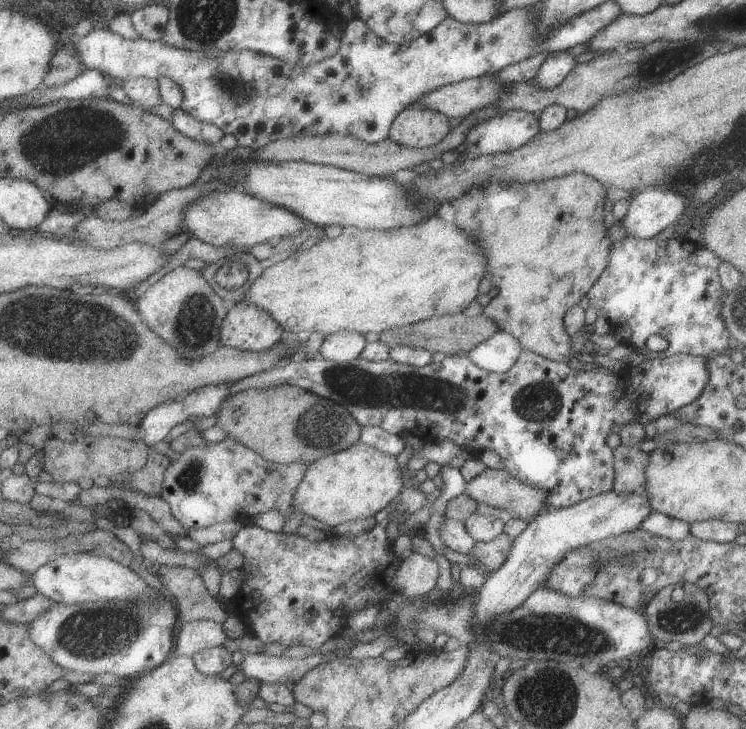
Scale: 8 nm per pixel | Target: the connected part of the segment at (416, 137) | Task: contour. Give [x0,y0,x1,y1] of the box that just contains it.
[388,102,450,149]

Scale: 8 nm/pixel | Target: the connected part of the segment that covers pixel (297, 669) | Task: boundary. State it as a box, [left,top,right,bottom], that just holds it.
[237,653,321,689]

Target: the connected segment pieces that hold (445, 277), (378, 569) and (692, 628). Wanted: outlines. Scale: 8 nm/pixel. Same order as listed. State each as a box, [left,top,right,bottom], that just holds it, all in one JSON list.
[[244,216,485,336],[233,520,401,650],[642,583,712,645]]

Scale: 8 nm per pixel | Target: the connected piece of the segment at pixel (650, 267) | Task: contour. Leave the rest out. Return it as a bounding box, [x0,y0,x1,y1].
[587,237,730,359]

